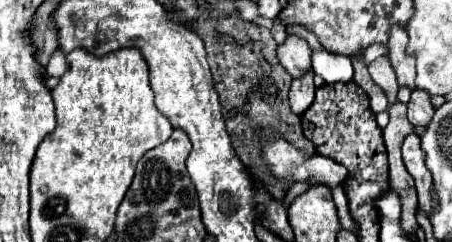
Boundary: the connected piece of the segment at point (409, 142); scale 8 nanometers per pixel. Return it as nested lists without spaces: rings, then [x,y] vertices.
[[[410,133],[404,139],[402,145],[402,159],[404,165],[408,169],[408,173],[414,177],[416,181],[416,189],[418,189],[418,205],[424,213],[430,215],[432,207],[436,207],[436,201],[432,197],[432,179],[430,179],[430,171],[424,165],[424,155],[420,149],[420,137]]]

